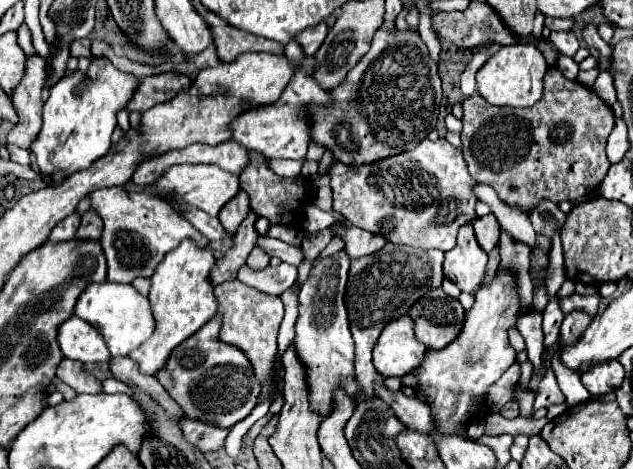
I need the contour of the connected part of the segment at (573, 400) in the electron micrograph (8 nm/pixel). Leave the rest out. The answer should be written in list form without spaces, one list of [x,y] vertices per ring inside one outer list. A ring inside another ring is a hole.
[[[558,349],[558,353],[554,355],[554,359],[552,359],[552,369],[554,369],[554,373],[556,373],[556,379],[558,379],[558,385],[560,385],[560,389],[562,389],[562,393],[566,395],[566,405],[568,407],[574,407],[576,403],[582,403],[582,401],[586,401],[588,397],[590,397],[590,393],[584,389],[584,385],[580,383],[580,373],[574,373],[574,371],[570,371],[570,369],[566,369],[564,365],[562,365],[562,361],[560,361],[560,349]]]

